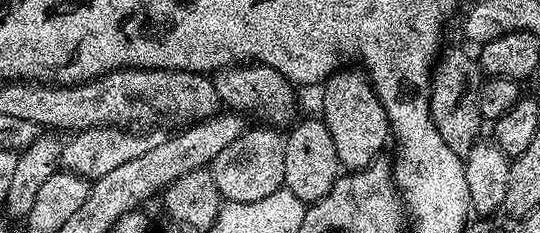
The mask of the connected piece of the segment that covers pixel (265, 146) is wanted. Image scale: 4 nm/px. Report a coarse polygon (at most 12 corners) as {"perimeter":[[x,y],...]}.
{"perimeter":[[257,125],[214,156],[221,199],[266,200],[286,176],[285,135]]}

